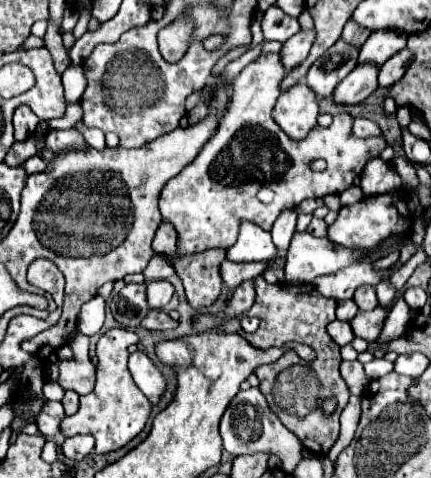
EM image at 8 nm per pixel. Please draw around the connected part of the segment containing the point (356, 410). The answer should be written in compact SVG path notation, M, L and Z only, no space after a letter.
M351 397L349 403L347 403L347 407L343 409L343 413L340 415L339 439L337 439L337 443L335 443L335 445L329 449L329 453L327 453L327 457L329 457L331 461L335 461L335 457L337 457L343 449L348 447L353 440L355 425L359 423L359 413L361 413L359 399L361 399L361 397Z

